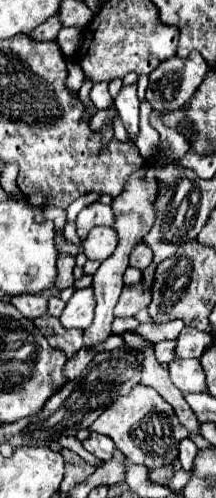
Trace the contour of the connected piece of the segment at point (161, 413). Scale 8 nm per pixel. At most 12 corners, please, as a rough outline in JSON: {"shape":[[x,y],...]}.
{"shape":[[150,386],[90,426],[134,464],[170,466],[188,430]]}

